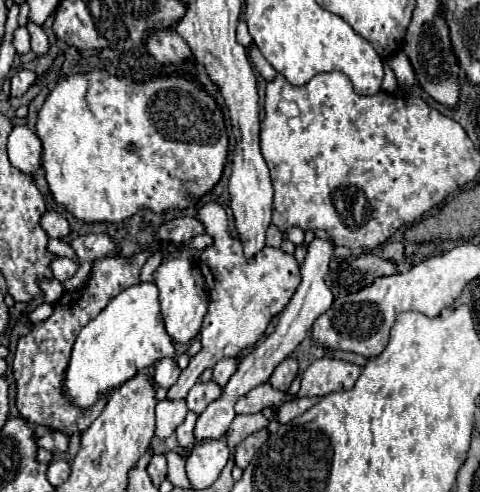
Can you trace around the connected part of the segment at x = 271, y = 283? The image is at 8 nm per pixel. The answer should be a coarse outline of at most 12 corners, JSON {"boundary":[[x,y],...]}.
{"boundary":[[210,201],[198,219],[210,305],[202,349],[168,399],[218,359],[246,353],[300,285],[294,255],[244,255]]}

